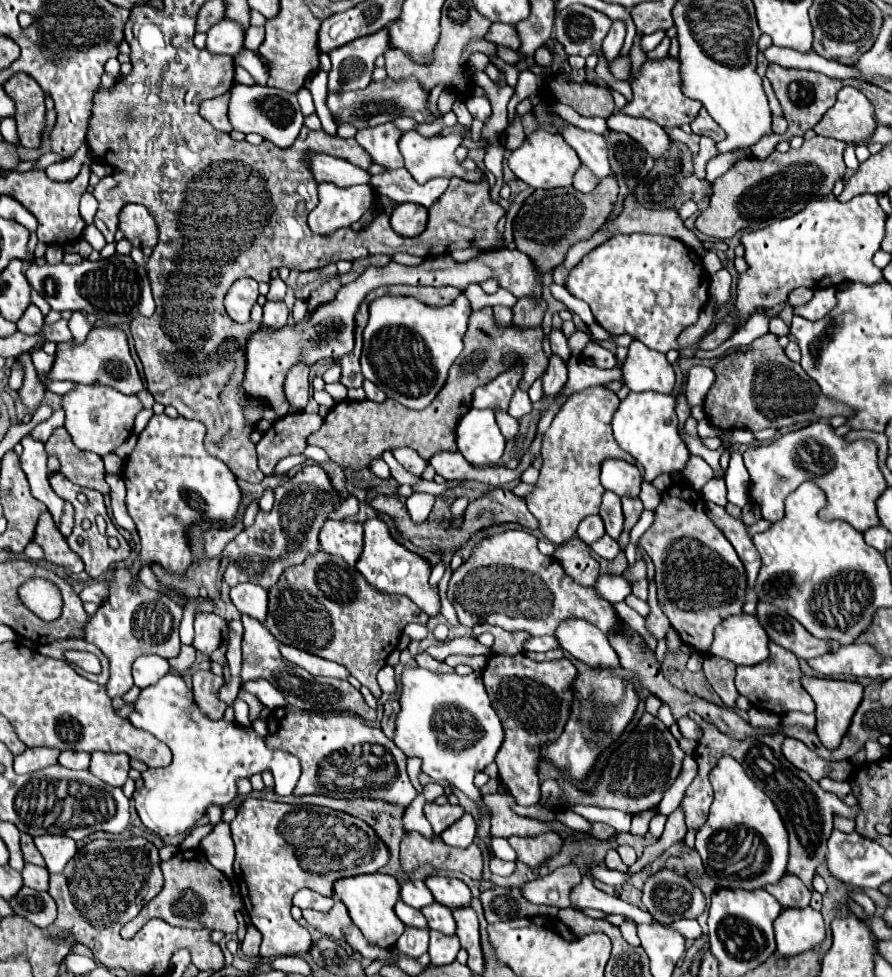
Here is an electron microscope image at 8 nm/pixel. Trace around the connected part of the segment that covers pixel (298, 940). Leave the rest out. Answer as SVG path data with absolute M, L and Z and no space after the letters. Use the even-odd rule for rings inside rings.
M247 798L237 810L237 816L231 820L231 836L235 842L235 864L233 872L239 880L241 898L253 926L261 932L261 958L291 956L299 952L309 952L311 934L305 928L299 928L299 922L291 916L291 898L301 888L325 888L333 896L333 884L339 878L373 874L389 862L389 850L377 838L377 834L359 818L353 818L345 812L337 812L323 806L291 806L281 802L269 802L261 798ZM297 856L305 856L305 870L299 864Z

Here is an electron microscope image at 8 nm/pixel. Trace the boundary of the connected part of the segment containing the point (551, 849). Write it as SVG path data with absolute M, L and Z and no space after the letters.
M543 832L543 834L533 836L533 838L513 836L511 846L517 852L517 860L521 860L523 864L535 868L541 862L545 862L547 858L551 858L555 852L559 852L563 842L561 842L557 832Z

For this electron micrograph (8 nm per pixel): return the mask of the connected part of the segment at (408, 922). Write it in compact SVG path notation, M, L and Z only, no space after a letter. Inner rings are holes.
M399 900L399 902L395 904L395 912L397 912L397 918L399 918L405 926L427 928L427 920L425 920L425 916L423 916L419 910L407 906L403 900Z

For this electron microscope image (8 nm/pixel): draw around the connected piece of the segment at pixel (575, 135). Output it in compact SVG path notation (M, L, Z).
M565 124L561 130L565 142L579 154L581 162L591 168L591 172L599 178L609 174L609 154L607 154L607 140L605 134L585 132L575 128L573 124Z

